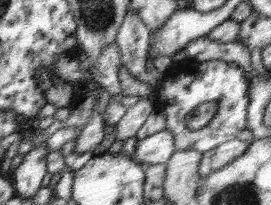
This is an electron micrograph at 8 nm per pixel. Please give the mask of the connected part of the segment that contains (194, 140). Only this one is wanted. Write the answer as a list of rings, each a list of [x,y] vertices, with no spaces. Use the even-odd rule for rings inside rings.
[[[185,60],[180,67],[172,71],[174,80],[165,80],[160,87],[161,95],[155,94],[156,105],[166,113],[164,128],[171,131],[176,149],[194,149],[204,154],[210,149],[231,141],[247,128],[247,108],[251,100],[252,79],[244,74],[243,68],[236,62],[212,60],[199,62]],[[218,102],[219,112],[212,117],[211,124],[203,129],[192,130],[187,126],[187,118],[200,105]]]

